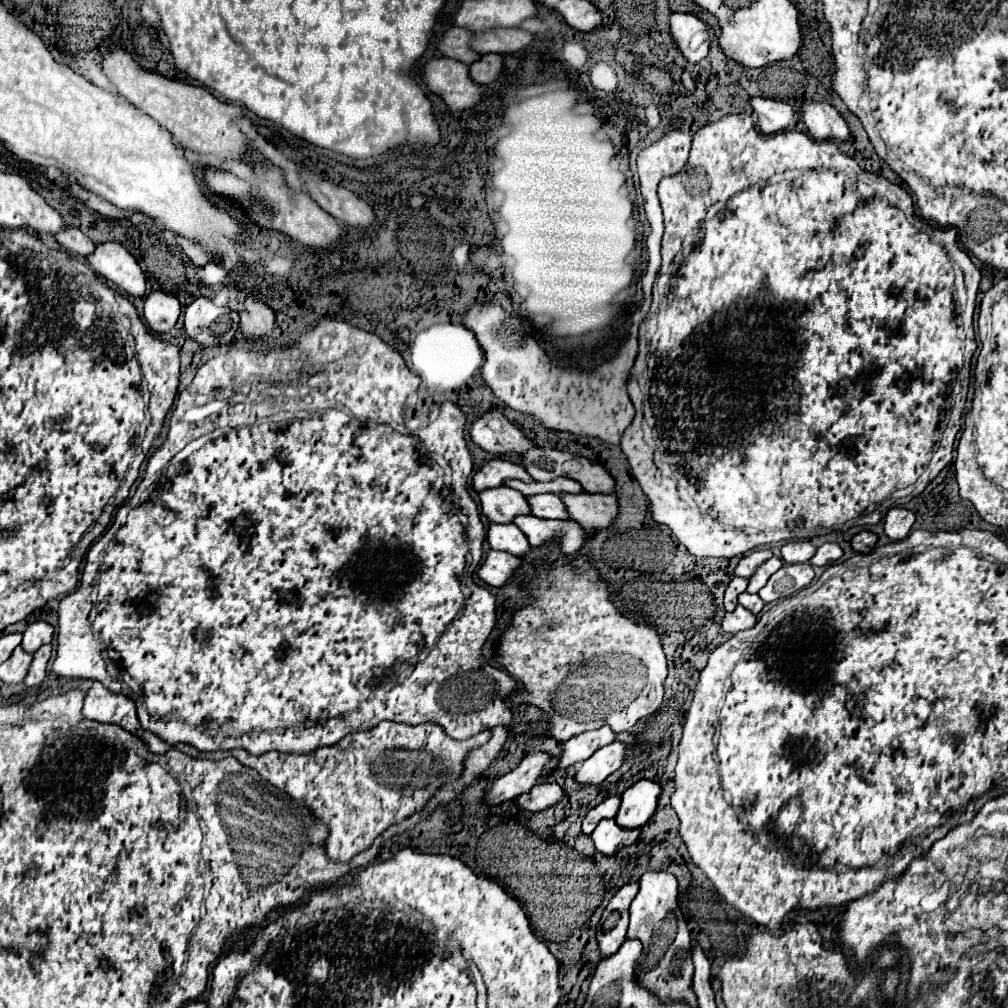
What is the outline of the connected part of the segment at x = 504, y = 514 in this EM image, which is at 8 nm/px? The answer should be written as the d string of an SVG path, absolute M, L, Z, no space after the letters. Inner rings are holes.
M508 486L486 488L484 492L478 494L478 498L482 514L492 522L506 524L512 522L516 514L530 514L528 500Z

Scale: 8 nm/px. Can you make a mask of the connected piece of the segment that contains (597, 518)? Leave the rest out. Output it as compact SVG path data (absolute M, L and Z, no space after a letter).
M578 492L578 494L560 494L560 498L570 518L580 522L580 526L588 532L606 528L618 514L618 502L614 494Z

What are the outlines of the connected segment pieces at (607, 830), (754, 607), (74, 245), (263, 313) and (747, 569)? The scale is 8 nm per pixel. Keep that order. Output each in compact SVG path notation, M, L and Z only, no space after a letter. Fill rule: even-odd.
M602 820L596 830L590 834L594 848L604 854L604 856L614 856L620 848L630 846L636 842L640 834L640 828L636 830L624 830L620 826L616 826L614 820Z
M742 592L742 594L738 596L738 602L740 602L744 608L748 608L750 612L754 612L754 614L760 614L762 608L764 608L762 598L760 598L758 594L750 594L750 592Z
M66 226L64 232L56 232L54 238L64 250L78 256L88 256L94 250L94 242L86 234L82 234L78 228L72 228L72 226Z
M244 294L240 314L240 328L250 336L266 336L274 326L274 312L272 308L260 298L252 294Z
M752 550L752 552L744 554L744 558L738 562L734 574L736 574L736 576L750 578L750 576L754 574L754 570L756 570L762 562L766 562L770 556L772 556L770 550Z

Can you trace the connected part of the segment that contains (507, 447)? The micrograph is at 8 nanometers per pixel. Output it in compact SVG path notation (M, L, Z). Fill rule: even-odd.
M492 410L476 418L470 426L470 438L474 444L484 448L486 452L500 454L522 454L530 450L534 444L522 434L518 426L508 422L502 412Z

